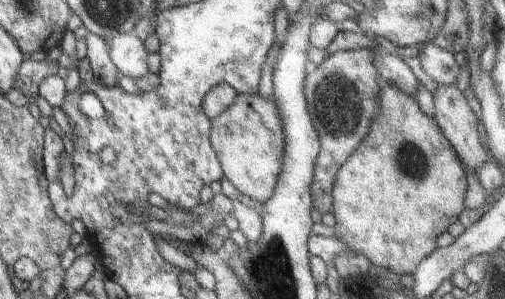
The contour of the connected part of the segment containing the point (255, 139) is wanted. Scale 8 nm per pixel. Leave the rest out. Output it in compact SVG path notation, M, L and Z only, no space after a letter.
M236 93L235 99L231 101L227 109L219 113L215 119L210 120L209 141L219 161L222 176L239 193L261 203L271 197L283 163L283 127L273 103L273 93L268 98L262 98L259 93L255 95Z

